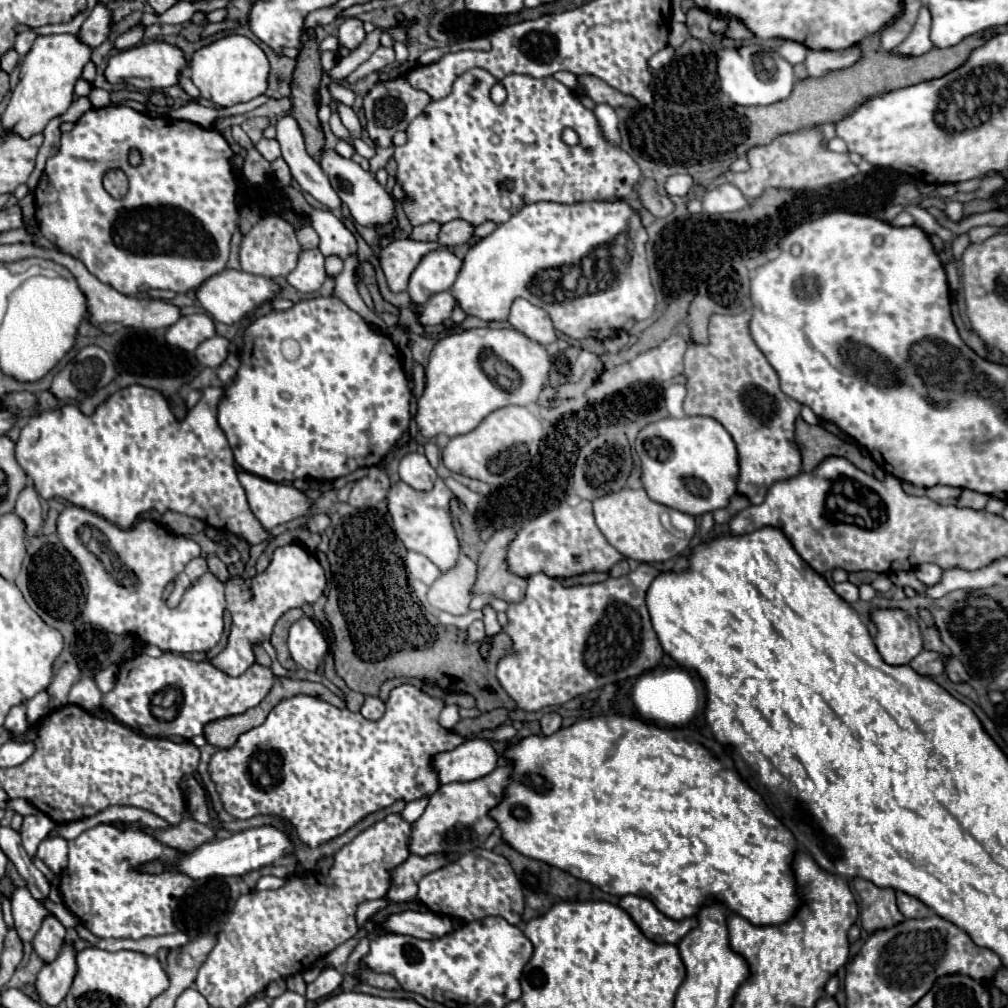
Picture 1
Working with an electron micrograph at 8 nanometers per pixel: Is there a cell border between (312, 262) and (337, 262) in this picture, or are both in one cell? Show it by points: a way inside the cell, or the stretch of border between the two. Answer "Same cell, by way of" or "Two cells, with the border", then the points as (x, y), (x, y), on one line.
Two cells, with the border (325, 257), (324, 266), (325, 271), (329, 276), (329, 279)

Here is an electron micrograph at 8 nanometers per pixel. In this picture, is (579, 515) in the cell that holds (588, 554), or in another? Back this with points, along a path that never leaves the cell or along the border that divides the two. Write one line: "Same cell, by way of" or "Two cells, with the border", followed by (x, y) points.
Same cell, by way of (585, 531)

